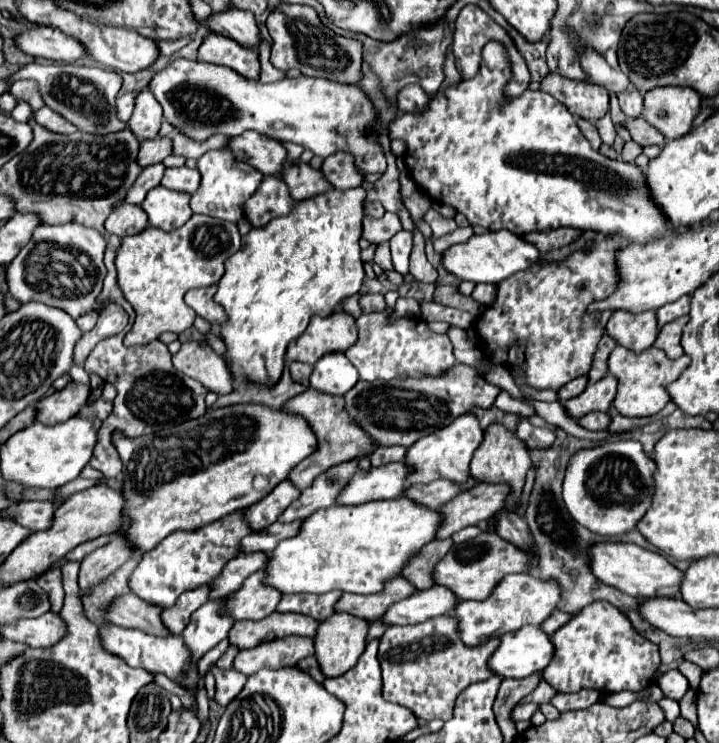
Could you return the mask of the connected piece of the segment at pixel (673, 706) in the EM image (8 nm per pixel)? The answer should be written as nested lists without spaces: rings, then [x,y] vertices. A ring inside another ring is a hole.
[[[659,699],[657,701],[657,705],[663,709],[663,713],[665,713],[665,719],[669,719],[670,722],[675,721],[679,717],[679,705],[675,703],[675,701],[671,701],[671,699]]]

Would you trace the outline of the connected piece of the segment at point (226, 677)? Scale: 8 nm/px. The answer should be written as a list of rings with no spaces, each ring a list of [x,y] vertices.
[[[213,665],[213,675],[215,675],[215,681],[217,681],[217,687],[215,687],[215,701],[219,705],[227,705],[231,703],[239,691],[243,689],[247,677],[243,677],[241,673],[235,673],[233,669],[229,671],[219,671],[215,665]]]

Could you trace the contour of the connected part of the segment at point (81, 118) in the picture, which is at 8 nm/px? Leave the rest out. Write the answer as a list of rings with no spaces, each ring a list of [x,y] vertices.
[[[29,63],[17,73],[17,79],[37,81],[45,105],[49,105],[55,113],[63,115],[67,121],[77,125],[79,131],[103,135],[127,127],[127,123],[115,117],[115,97],[121,89],[121,77],[113,71],[105,71],[99,67],[77,67],[73,63],[63,65]]]

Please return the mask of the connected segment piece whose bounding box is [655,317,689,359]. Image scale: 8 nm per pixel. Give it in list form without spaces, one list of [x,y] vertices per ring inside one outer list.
[[[679,317],[671,323],[667,323],[665,327],[661,327],[659,337],[655,341],[657,349],[663,349],[667,353],[669,359],[677,359],[683,355],[683,347],[681,347],[681,335],[683,335],[683,327],[689,323],[689,317]]]

